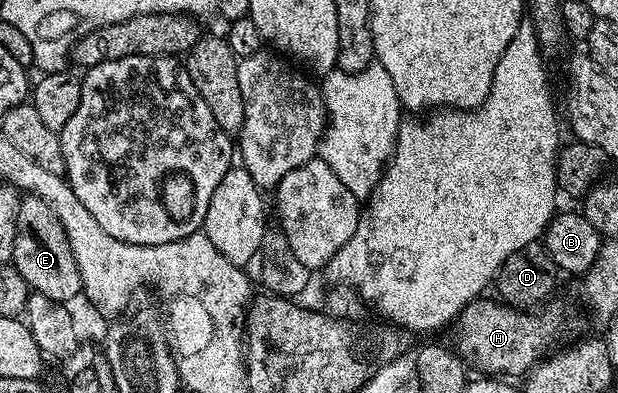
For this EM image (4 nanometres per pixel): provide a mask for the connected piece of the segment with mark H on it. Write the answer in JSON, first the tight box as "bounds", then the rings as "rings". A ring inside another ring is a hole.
{"bounds":[453,299,571,377],"rings":[[[487,299],[471,300],[466,304],[455,317],[453,329],[455,328],[456,349],[454,348],[454,351],[464,361],[476,356],[480,366],[491,371],[488,373],[522,377],[530,372],[545,354],[550,353],[556,347],[554,344],[571,328],[566,314],[559,308],[544,307],[542,309],[544,312],[540,316],[534,316],[531,313],[534,311],[513,308],[510,304],[500,302],[498,299],[495,299],[496,301]]]}

